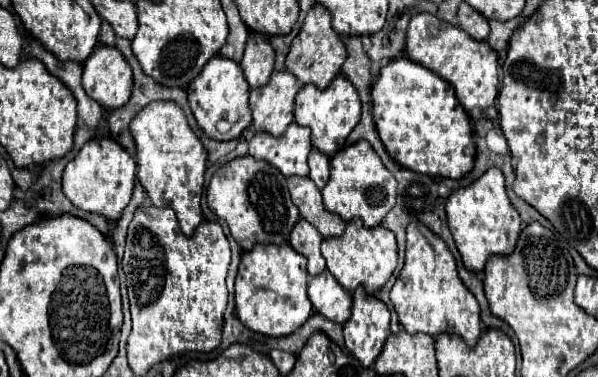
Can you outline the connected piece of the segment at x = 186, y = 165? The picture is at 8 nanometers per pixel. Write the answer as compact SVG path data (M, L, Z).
M153 102L147 110L141 110L135 122L131 122L131 134L135 134L137 142L137 176L141 186L149 194L153 206L167 206L175 210L181 232L191 236L203 220L201 194L207 150L189 128L185 114L179 106L175 106L175 102Z

